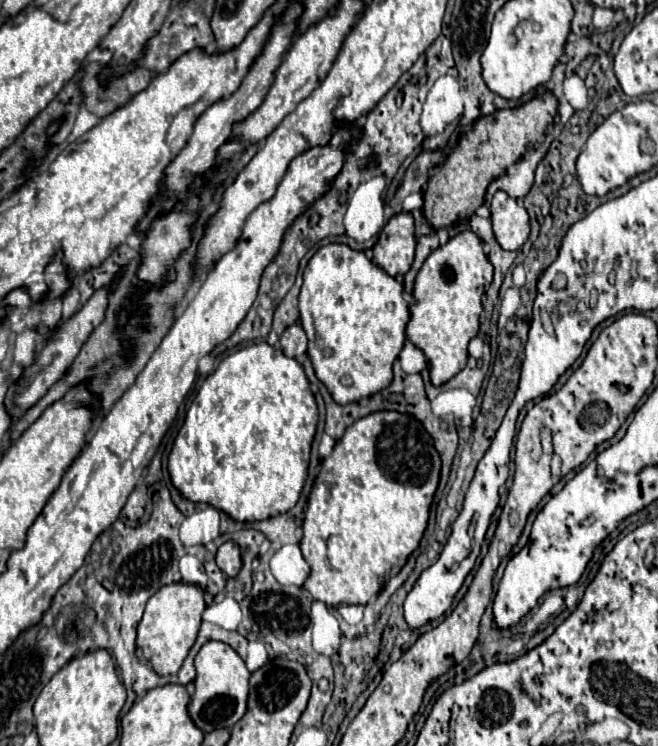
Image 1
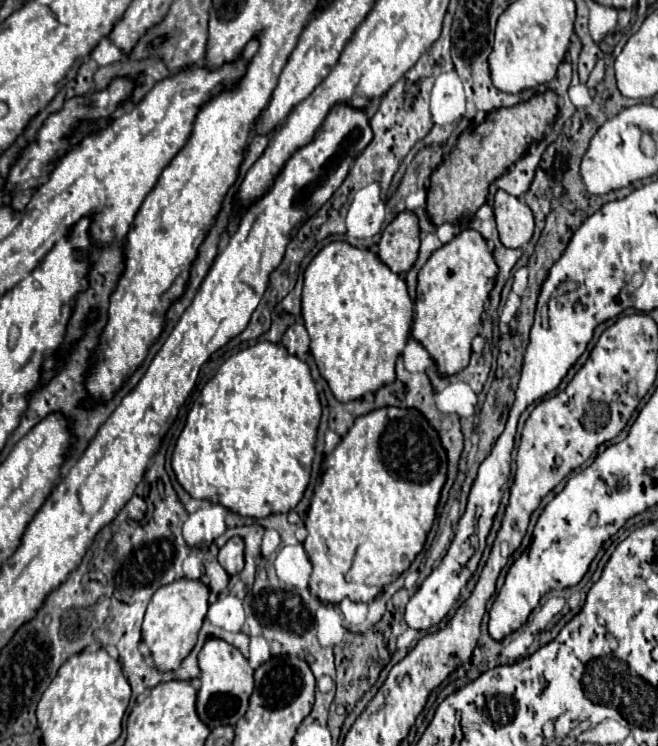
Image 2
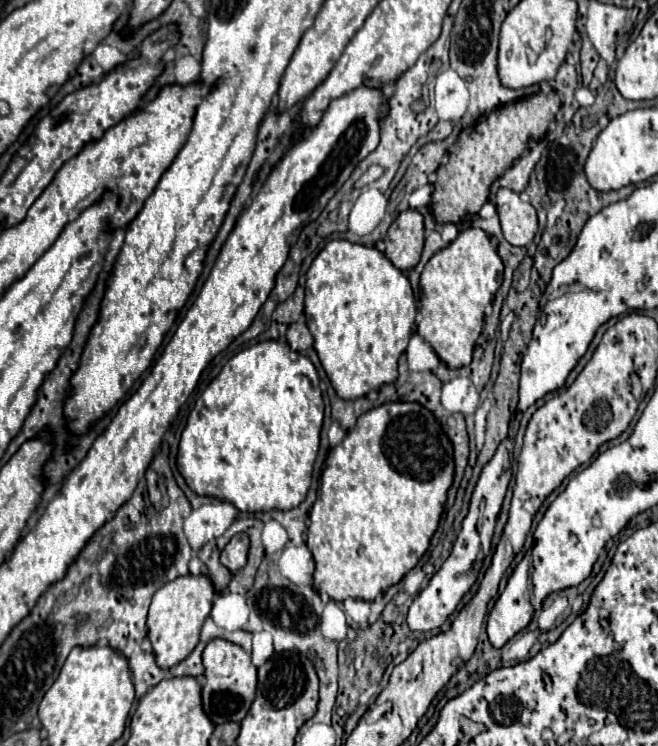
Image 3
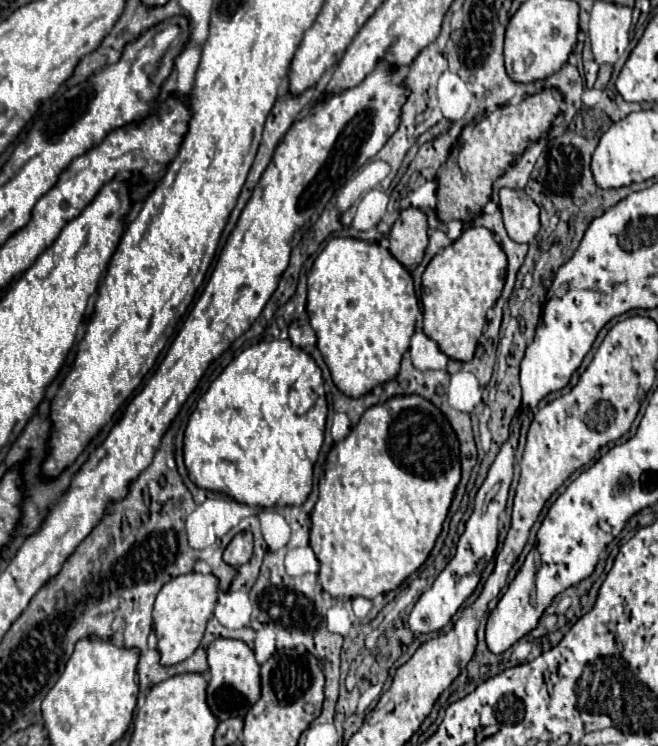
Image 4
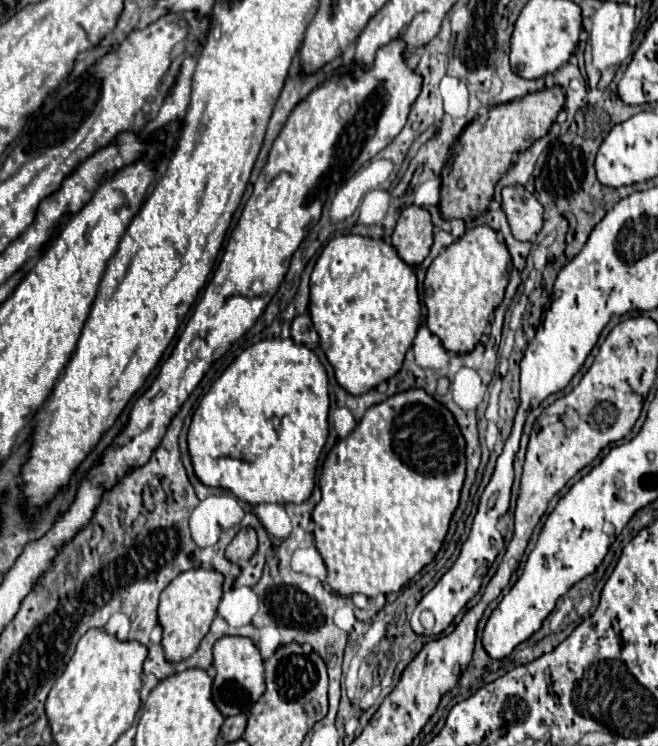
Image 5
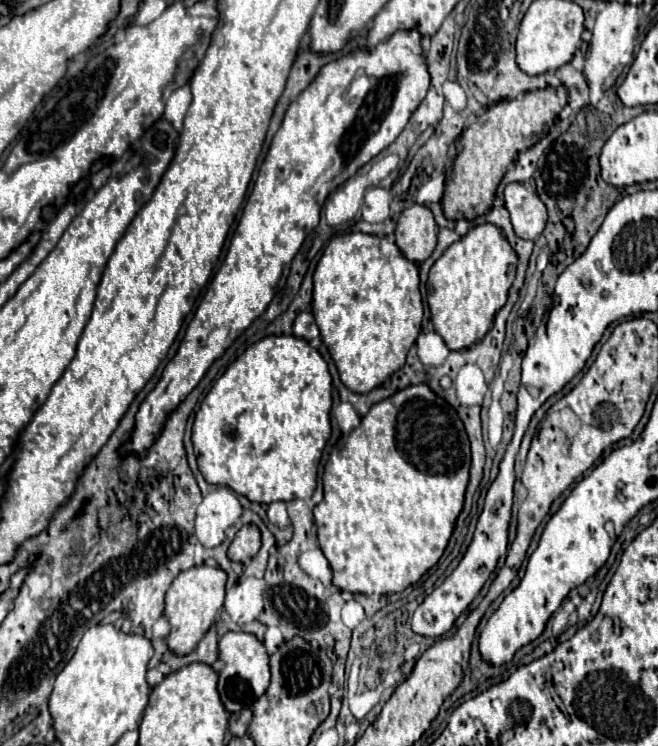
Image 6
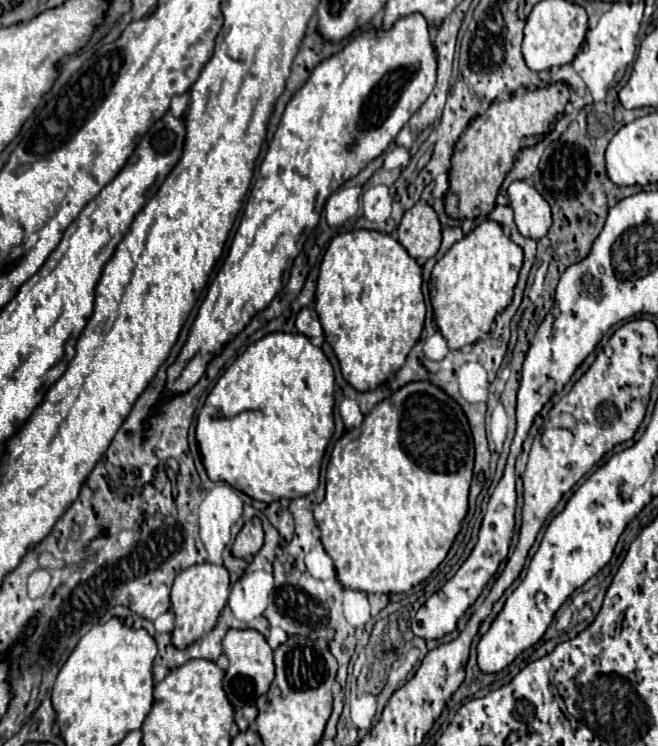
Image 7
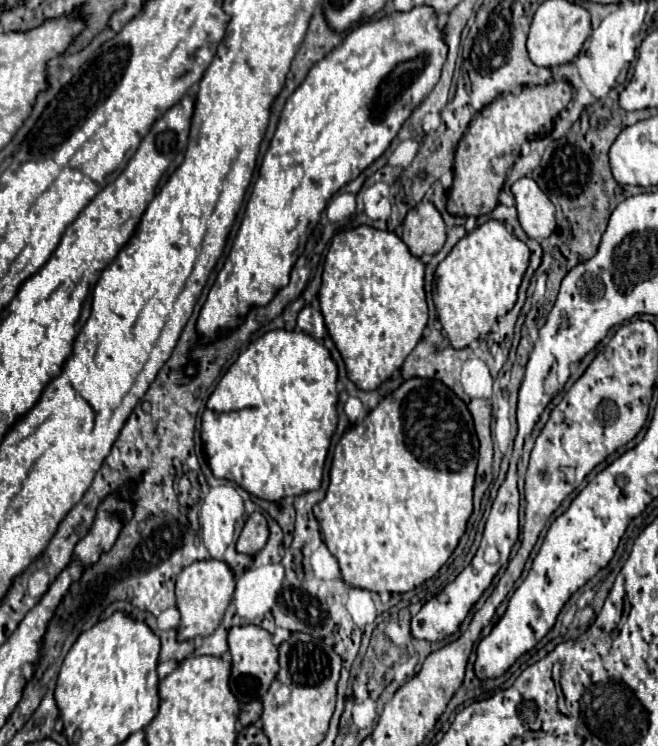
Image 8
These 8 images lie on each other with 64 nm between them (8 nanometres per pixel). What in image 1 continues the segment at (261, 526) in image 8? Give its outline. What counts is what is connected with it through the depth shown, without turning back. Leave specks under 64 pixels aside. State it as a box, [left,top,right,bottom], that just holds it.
[216,540,242,578]

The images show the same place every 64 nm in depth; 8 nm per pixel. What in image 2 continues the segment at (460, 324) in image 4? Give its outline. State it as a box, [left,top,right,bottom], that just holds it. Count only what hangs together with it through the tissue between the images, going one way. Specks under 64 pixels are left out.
[410,230,496,376]

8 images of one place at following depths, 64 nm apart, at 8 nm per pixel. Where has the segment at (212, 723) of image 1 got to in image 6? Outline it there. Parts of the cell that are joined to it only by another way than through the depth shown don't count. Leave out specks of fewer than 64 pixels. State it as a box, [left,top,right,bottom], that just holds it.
[218,632,268,714]

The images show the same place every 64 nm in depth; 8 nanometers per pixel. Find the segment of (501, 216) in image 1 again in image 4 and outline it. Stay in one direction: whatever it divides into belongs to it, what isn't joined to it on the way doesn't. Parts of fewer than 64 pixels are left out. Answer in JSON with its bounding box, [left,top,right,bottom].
[500,188,540,244]

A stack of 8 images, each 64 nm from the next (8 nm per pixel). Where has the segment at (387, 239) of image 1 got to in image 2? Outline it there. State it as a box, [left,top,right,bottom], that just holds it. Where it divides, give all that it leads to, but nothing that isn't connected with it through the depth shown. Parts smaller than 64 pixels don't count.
[378,212,420,274]

